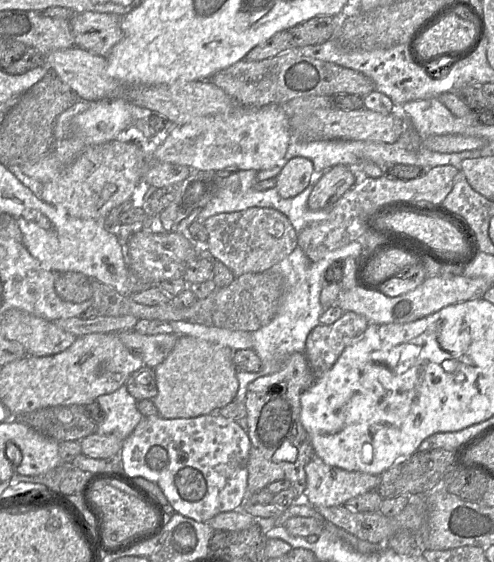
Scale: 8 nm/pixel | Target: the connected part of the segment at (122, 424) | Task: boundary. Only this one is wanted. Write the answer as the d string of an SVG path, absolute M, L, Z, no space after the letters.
M125 384L112 393L97 397L95 401L105 414L102 423L97 423L95 433L125 439L144 417L137 408L137 400L129 393Z

